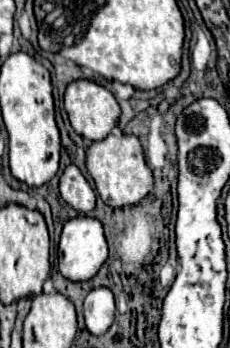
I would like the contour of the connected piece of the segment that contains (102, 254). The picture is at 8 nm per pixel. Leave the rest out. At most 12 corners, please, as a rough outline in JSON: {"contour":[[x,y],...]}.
{"contour":[[64,223],[58,267],[70,281],[92,279],[108,259],[102,223]]}

